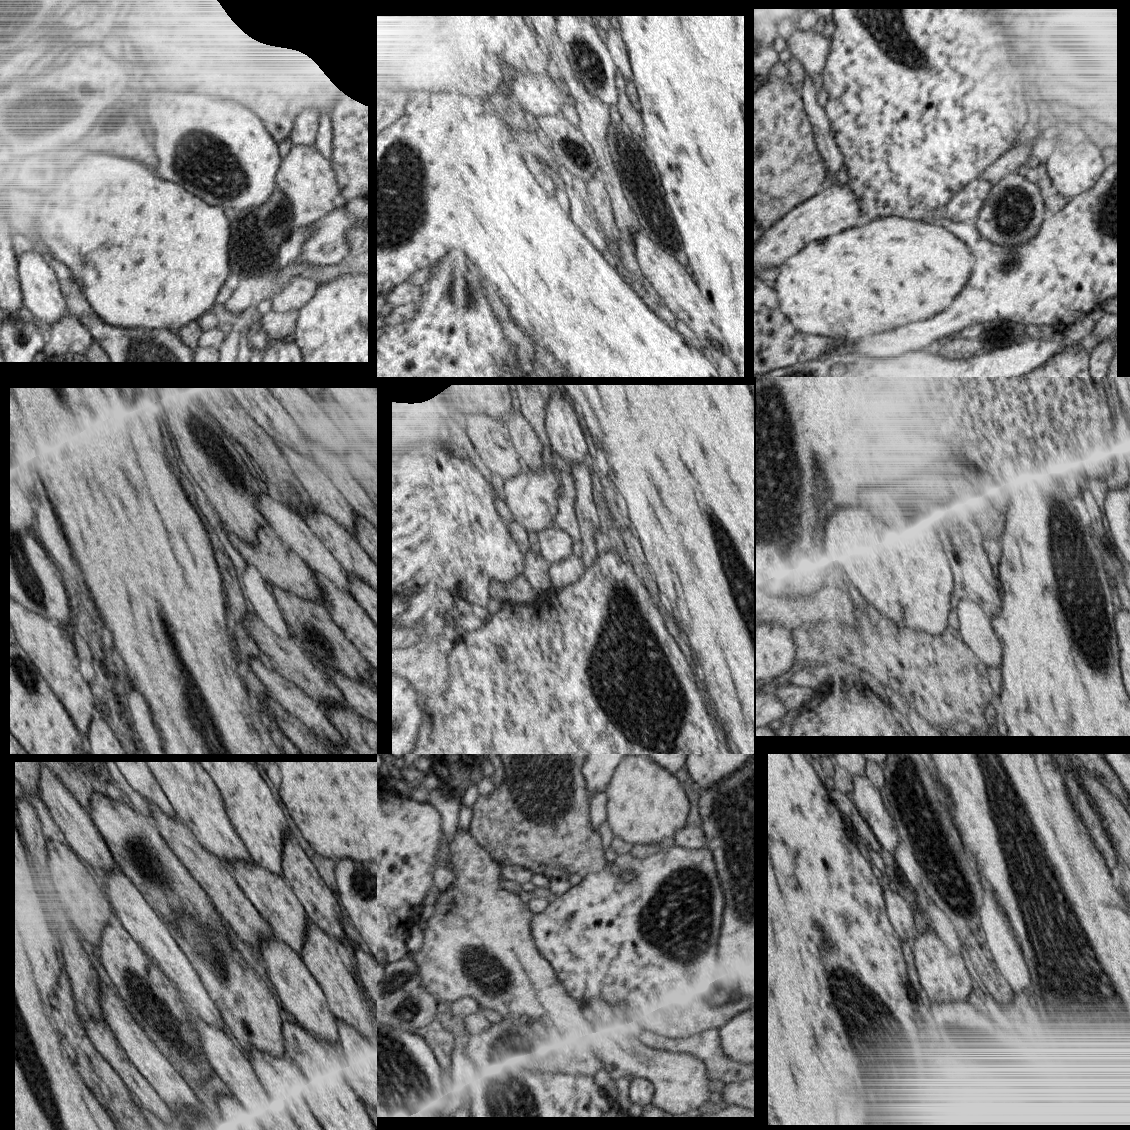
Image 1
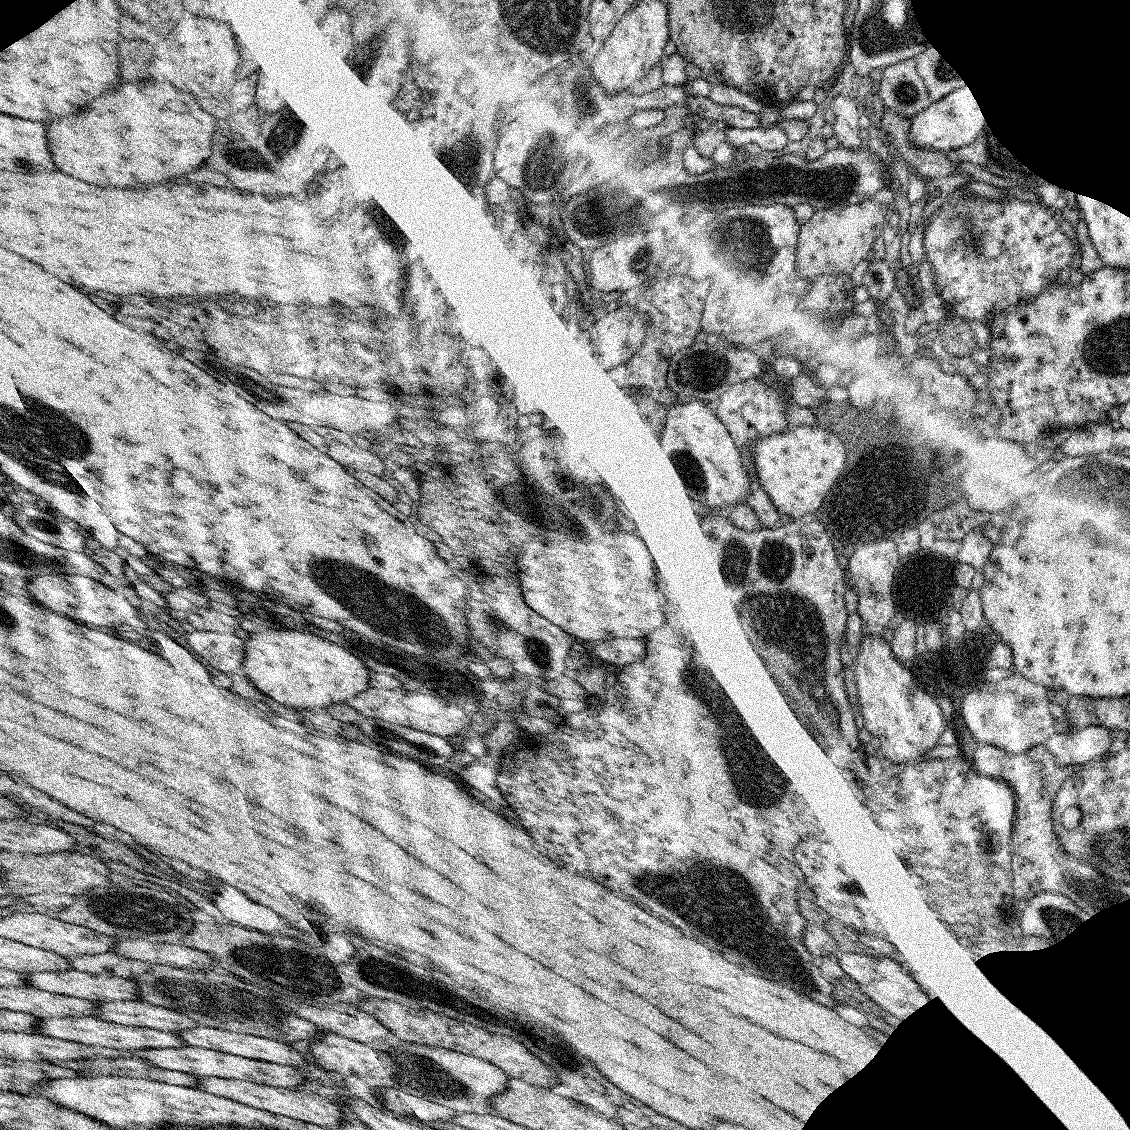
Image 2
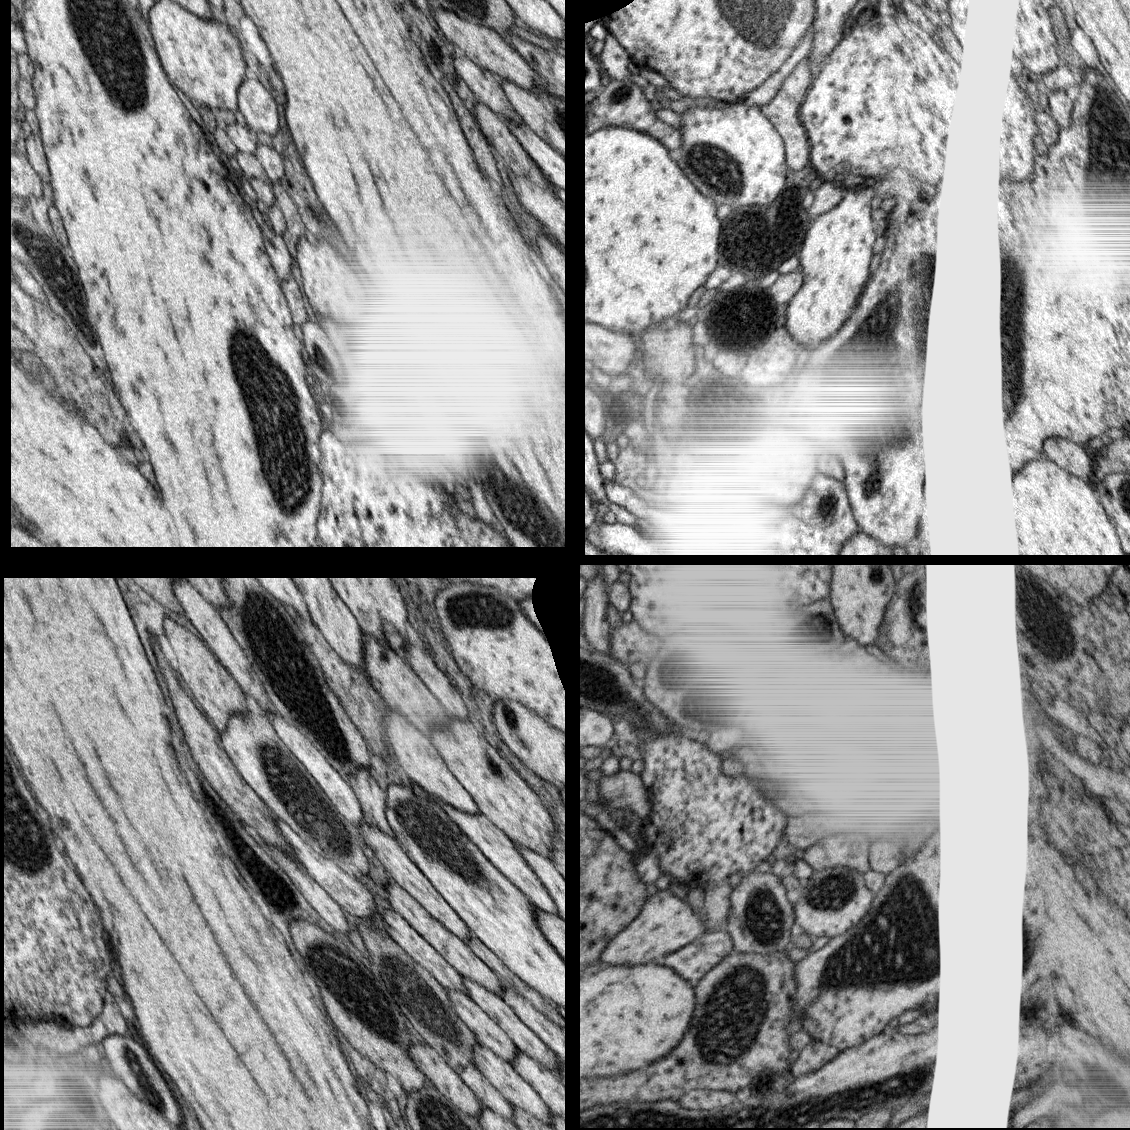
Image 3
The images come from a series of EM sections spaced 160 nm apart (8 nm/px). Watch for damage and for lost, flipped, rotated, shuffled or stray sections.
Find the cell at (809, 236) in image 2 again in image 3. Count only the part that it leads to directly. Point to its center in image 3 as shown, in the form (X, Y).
(628, 644)

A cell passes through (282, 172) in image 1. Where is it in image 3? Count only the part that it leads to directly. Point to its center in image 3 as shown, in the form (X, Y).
(783, 111)

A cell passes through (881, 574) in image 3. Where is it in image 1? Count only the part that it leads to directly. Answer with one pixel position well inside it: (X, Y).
(764, 653)

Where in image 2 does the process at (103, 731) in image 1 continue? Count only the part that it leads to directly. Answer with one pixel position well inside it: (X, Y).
(223, 652)

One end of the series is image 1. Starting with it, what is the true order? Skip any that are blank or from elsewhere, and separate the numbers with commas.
1, 3, 2

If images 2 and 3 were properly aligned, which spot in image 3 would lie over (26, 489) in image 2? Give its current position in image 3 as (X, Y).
(293, 380)

